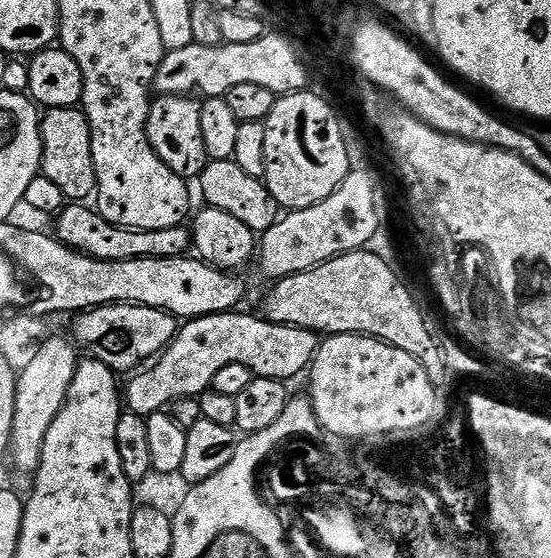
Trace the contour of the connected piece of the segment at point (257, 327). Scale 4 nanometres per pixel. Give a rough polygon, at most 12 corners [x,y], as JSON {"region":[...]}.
{"region":[[233,311],[193,317],[122,393],[148,418],[218,371],[291,382],[321,338]]}

